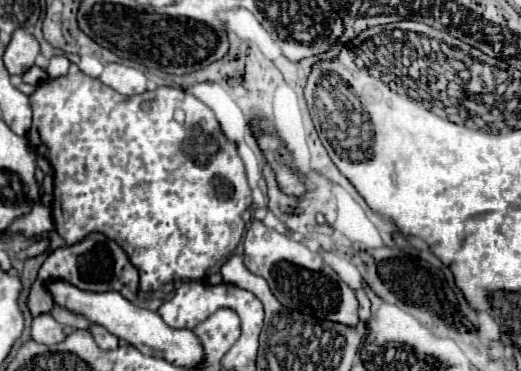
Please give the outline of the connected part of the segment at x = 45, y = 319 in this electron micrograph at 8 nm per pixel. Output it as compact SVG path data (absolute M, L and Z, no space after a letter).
M39 314L31 322L31 338L39 344L57 344L65 338L65 332L51 314Z

